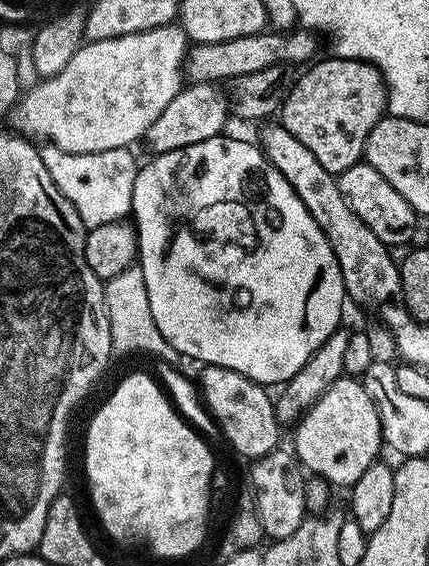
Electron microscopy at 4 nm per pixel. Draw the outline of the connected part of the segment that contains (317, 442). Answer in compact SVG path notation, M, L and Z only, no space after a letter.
M342 375L317 402L309 408L309 412L296 422L297 434L293 437L293 449L298 461L314 478L320 478L328 482L330 486L345 485L351 487L371 467L371 463L382 456L383 442L381 439L381 424L379 423L379 411L375 411L375 403L371 395L362 387L360 380L348 375Z

